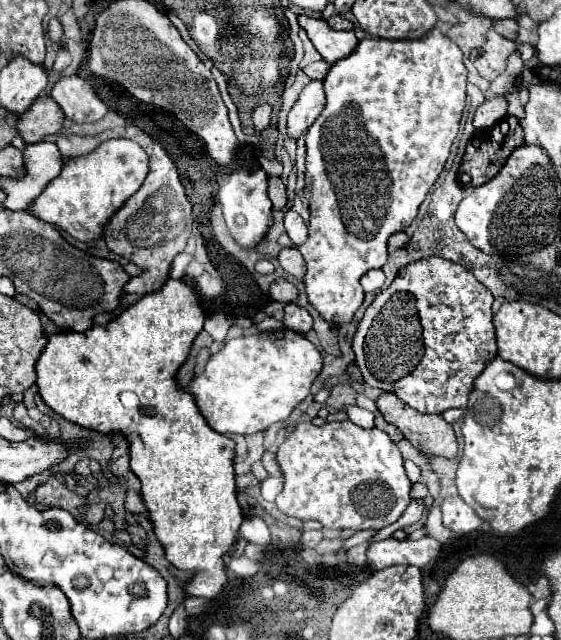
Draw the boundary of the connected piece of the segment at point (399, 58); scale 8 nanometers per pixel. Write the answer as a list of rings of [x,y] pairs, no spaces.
[[[431,29],[425,37],[421,39],[413,39],[413,41],[391,41],[391,39],[373,39],[373,37],[365,37],[357,43],[357,47],[343,59],[339,59],[337,63],[331,65],[327,77],[325,77],[325,95],[327,95],[327,103],[323,113],[315,119],[315,123],[307,129],[305,133],[305,143],[307,143],[307,171],[305,171],[305,197],[311,203],[309,211],[311,211],[311,223],[309,223],[309,239],[299,247],[301,255],[307,261],[307,277],[305,277],[305,291],[307,291],[307,299],[309,303],[317,309],[317,313],[333,323],[333,325],[341,325],[341,323],[349,323],[355,315],[355,311],[361,307],[363,303],[363,287],[359,283],[361,275],[367,273],[369,269],[377,269],[383,267],[387,261],[387,239],[409,227],[411,221],[417,217],[419,205],[425,201],[429,189],[433,187],[433,183],[437,181],[439,173],[445,167],[445,161],[449,157],[453,139],[459,131],[459,121],[461,121],[461,113],[465,109],[465,87],[467,87],[467,69],[463,63],[463,53],[461,49],[447,37],[443,35],[439,29]]]

